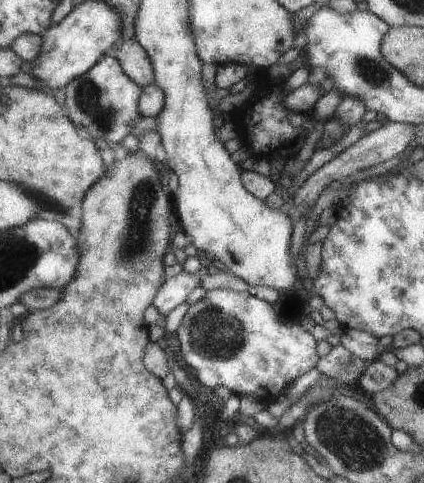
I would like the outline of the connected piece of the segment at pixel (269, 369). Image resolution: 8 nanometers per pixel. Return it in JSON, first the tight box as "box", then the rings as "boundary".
{"box":[175,288,318,405],"boundary":[[[213,288],[192,303],[181,318],[175,332],[179,340],[179,353],[193,371],[201,385],[214,389],[217,386],[226,387],[231,394],[239,397],[253,395],[259,401],[269,405],[290,383],[303,375],[317,363],[318,356],[315,353],[317,342],[310,333],[305,333],[297,322],[287,319],[280,307],[271,305],[265,300],[253,297],[247,292],[233,291],[229,288]]]}

